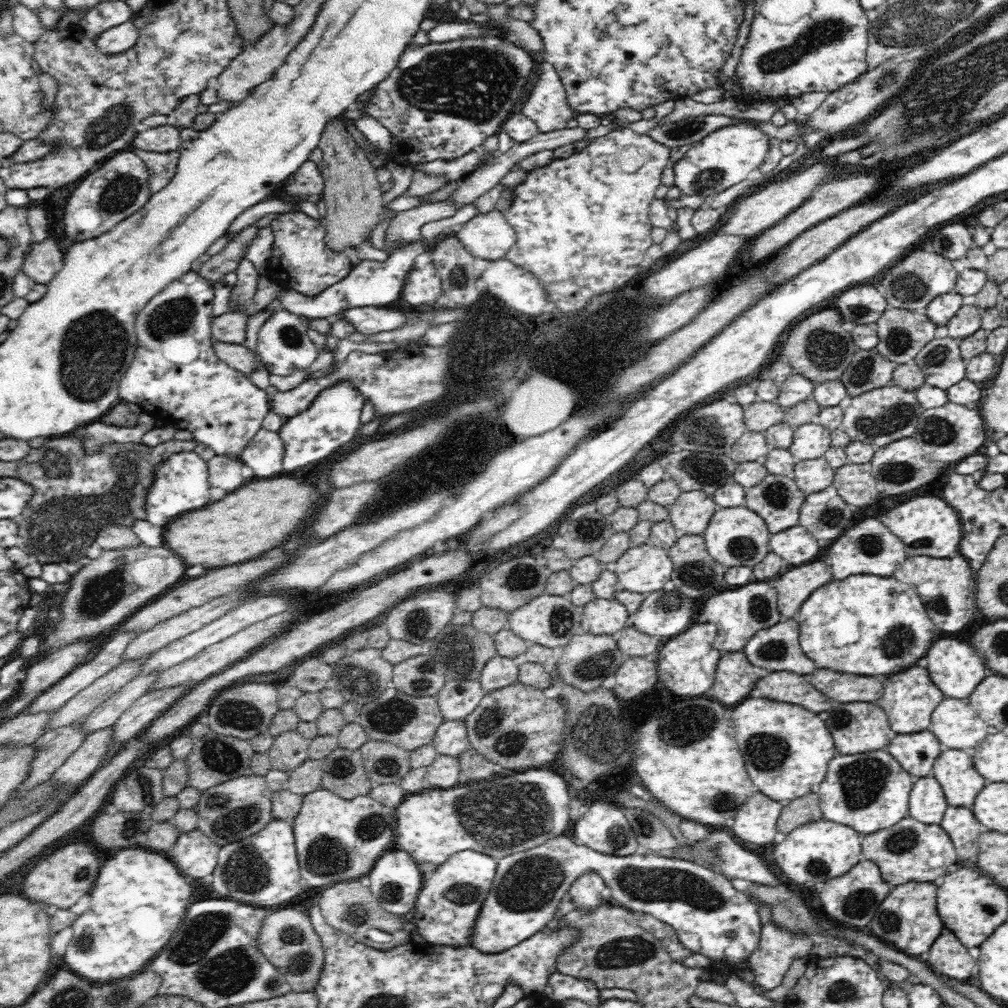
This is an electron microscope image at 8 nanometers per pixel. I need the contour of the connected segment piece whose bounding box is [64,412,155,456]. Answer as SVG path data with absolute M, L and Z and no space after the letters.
M142 412L138 424L132 428L122 428L113 424L93 421L92 424L80 426L76 430L64 434L66 437L77 438L84 450L84 455L101 454L107 444L140 443L142 436L154 428L153 417Z

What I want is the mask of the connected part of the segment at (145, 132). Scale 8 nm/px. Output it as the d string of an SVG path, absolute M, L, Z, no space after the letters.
M171 121L164 126L142 127L130 145L133 150L178 152L181 145L180 129L172 126Z

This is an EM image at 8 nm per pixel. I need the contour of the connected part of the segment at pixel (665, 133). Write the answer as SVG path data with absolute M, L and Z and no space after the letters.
M688 116L678 122L658 123L654 128L648 130L648 136L666 146L673 148L675 146L690 145L700 138L708 136L714 130L720 130L722 127L734 126L740 123L752 121L738 118L738 116Z

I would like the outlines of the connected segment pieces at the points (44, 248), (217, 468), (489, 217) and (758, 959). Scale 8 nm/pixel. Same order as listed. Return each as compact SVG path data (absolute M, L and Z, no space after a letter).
M46 236L44 240L40 242L33 242L30 244L30 250L24 254L24 260L22 260L21 271L36 283L48 284L49 280L63 267L62 260L64 260L65 254L62 254L60 246L56 244L54 238Z
M216 455L207 464L210 486L232 492L244 484L241 471L243 463L237 457Z
M497 209L479 214L462 224L462 229L457 232L459 239L466 245L467 250L477 258L487 259L494 262L504 259L510 252L513 244L516 244L516 229L508 224L508 219L504 216L505 212Z
M772 922L764 925L758 948L749 958L759 986L768 991L780 986L793 962L810 956L813 946L812 938L806 935L794 935Z

